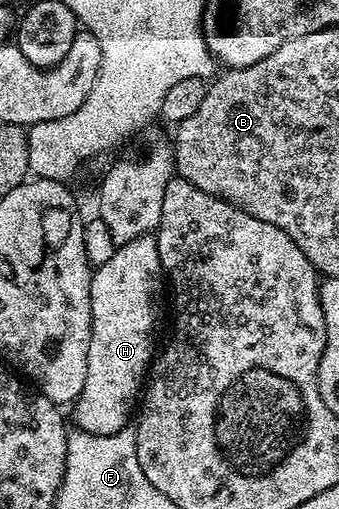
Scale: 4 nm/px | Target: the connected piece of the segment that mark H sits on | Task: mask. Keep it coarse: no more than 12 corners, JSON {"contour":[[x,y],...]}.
{"contour":[[116,246],[91,276],[74,425],[132,421],[156,353],[159,249]]}

